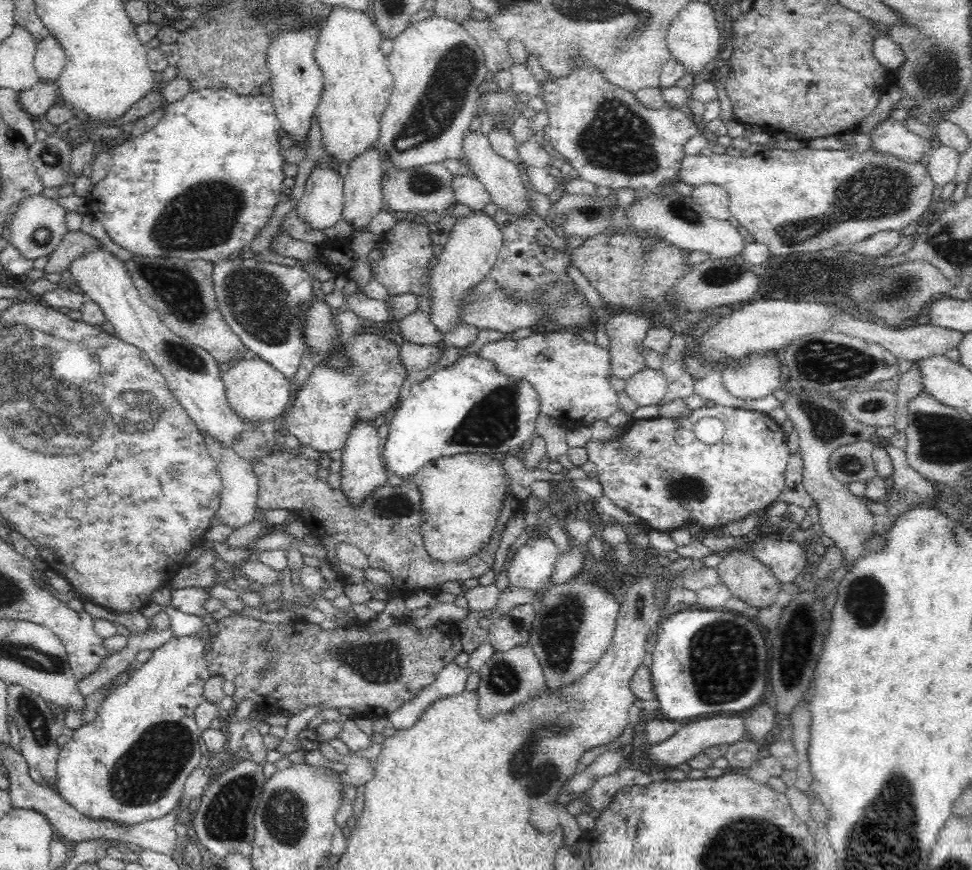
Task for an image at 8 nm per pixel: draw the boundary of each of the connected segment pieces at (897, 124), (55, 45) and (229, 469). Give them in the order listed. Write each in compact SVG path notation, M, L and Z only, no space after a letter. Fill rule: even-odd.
M886 118L880 122L871 132L872 148L877 152L893 154L897 158L920 162L923 156L930 156L933 152L931 139L924 139L906 130L903 121Z
M48 33L46 38L42 38L37 43L35 53L35 66L37 68L40 81L52 82L62 75L66 58L61 42L54 34Z
M206 434L202 435L210 455L216 461L222 479L221 504L216 516L220 518L222 524L233 529L241 528L255 519L259 519L256 512L259 486L258 477L253 471L253 465L245 461L241 456L234 454L234 450L223 450L222 446L219 446L214 438L209 438Z

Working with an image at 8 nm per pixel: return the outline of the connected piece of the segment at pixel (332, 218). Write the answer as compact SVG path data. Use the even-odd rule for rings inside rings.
M318 161L305 183L305 191L297 204L298 218L311 233L332 228L343 215L344 177L332 168L320 167Z

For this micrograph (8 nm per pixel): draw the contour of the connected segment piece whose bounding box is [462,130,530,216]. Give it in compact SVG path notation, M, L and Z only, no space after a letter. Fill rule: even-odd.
M467 130L462 138L462 142L463 155L471 168L470 174L474 174L474 176L486 187L491 201L494 202L497 208L508 214L517 214L517 216L526 214L528 208L530 208L530 201L528 201L526 189L524 189L524 183L522 183L523 180L520 177L520 166L494 153L494 150L490 147L489 140L484 137L479 130L475 133L471 133Z

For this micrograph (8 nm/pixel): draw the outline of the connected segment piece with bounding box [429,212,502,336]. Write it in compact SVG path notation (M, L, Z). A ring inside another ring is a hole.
M474 212L472 216L460 218L458 224L451 226L443 247L441 254L435 258L433 275L429 280L434 296L434 304L429 305L429 319L442 336L450 332L454 324L463 324L457 314L460 298L482 277L491 274L498 252L502 248L502 233L495 220L482 212Z

